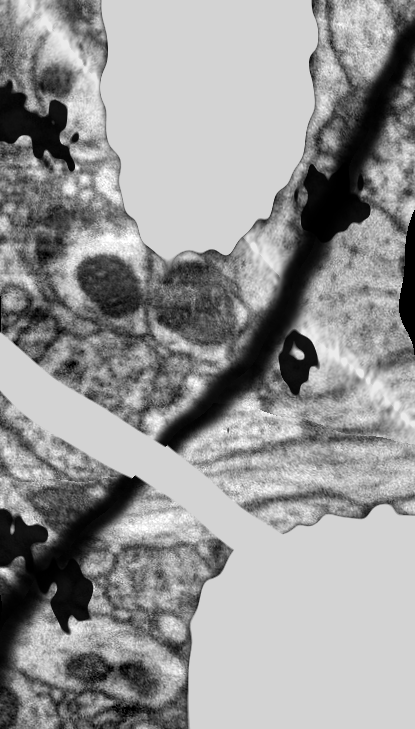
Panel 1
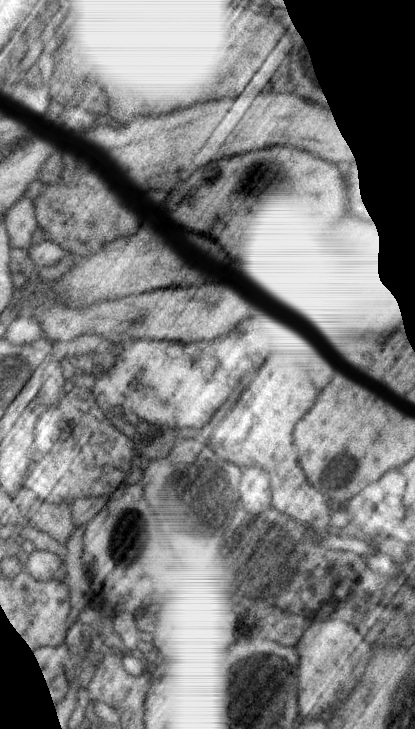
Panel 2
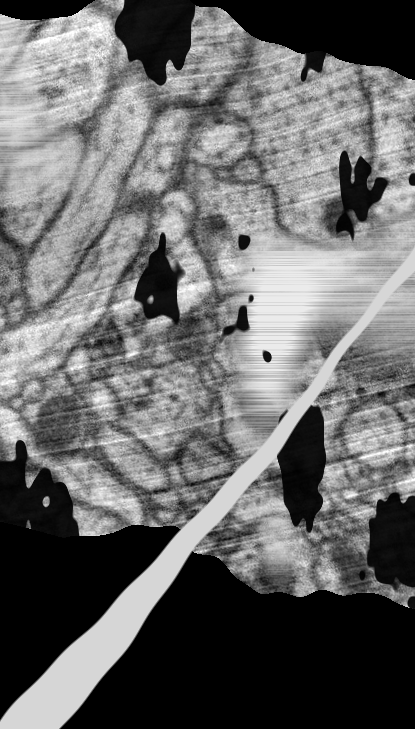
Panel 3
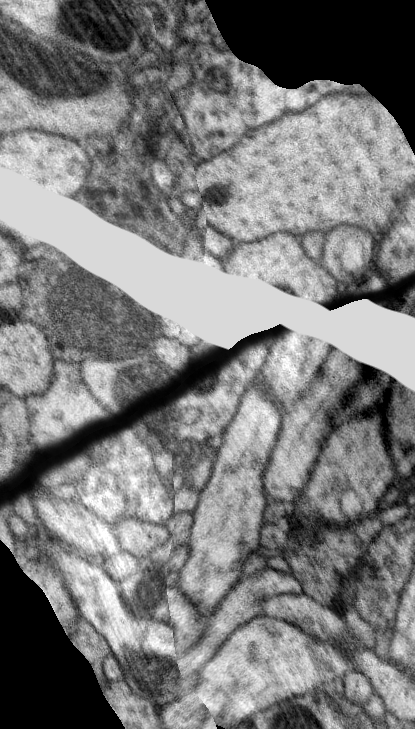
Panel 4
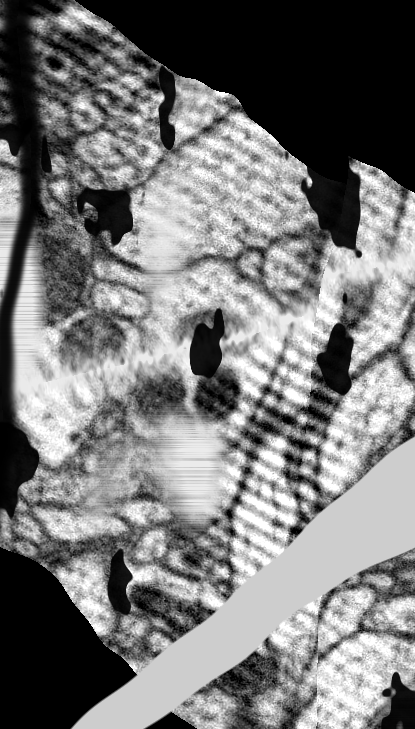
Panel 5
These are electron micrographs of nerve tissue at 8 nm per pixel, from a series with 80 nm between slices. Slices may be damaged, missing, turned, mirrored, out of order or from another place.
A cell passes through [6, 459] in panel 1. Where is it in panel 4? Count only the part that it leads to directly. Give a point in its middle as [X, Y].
[85, 532]

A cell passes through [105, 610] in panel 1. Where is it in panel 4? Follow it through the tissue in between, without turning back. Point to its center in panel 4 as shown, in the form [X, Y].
[184, 716]

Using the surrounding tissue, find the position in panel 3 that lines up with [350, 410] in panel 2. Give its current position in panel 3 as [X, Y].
[297, 171]

